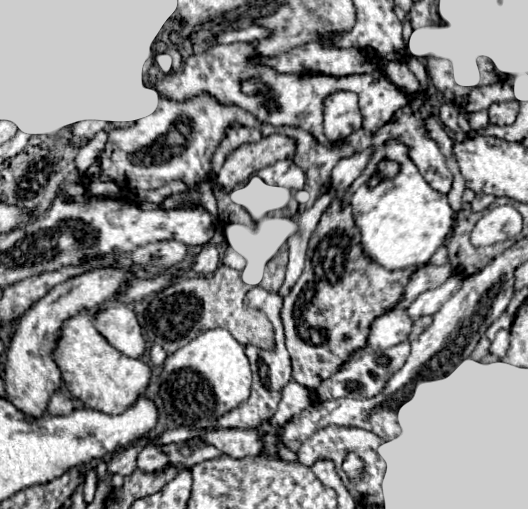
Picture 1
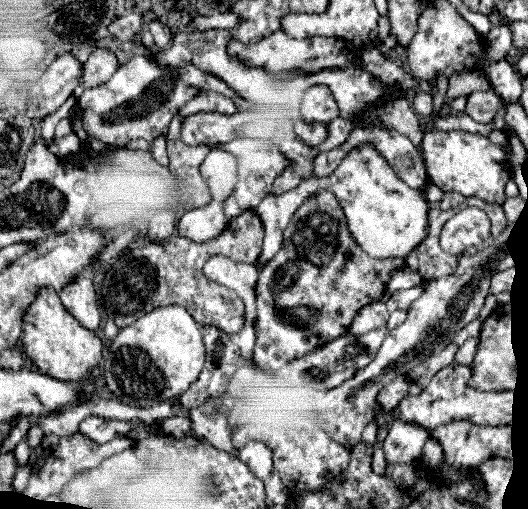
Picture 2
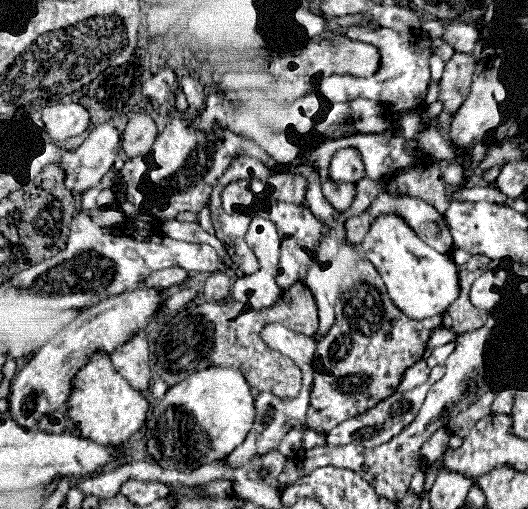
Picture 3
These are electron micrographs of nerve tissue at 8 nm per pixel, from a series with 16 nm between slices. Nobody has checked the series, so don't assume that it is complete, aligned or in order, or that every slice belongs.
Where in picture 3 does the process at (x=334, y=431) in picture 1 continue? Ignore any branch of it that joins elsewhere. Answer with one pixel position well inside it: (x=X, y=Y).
(x=351, y=507)

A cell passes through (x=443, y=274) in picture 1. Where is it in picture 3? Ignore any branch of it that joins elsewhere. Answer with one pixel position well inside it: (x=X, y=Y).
(x=442, y=336)

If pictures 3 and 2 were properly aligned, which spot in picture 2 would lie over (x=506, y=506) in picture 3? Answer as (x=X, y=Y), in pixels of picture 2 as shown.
(x=464, y=458)

